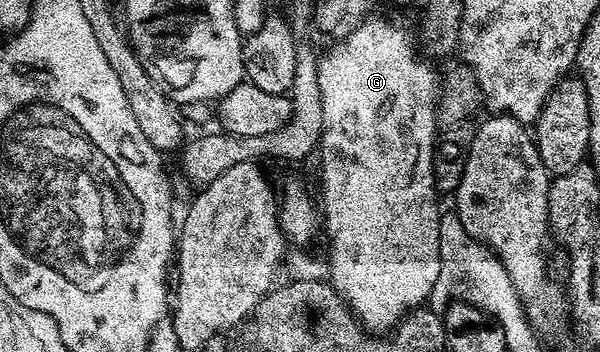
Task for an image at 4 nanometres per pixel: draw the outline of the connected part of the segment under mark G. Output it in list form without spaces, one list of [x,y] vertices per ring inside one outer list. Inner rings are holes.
[[[377,16],[371,20],[365,20],[358,28],[353,28],[329,53],[325,52],[320,57],[318,62],[318,86],[321,91],[322,102],[322,116],[323,116],[323,130],[321,134],[321,141],[319,143],[319,155],[321,154],[321,200],[319,196],[319,211],[323,217],[323,232],[324,235],[329,235],[329,274],[327,280],[333,285],[333,288],[338,292],[342,300],[345,301],[346,306],[350,309],[354,316],[357,317],[358,323],[361,324],[366,332],[372,334],[385,334],[394,329],[400,322],[401,317],[408,315],[413,308],[420,308],[426,303],[431,294],[431,290],[435,286],[435,282],[439,278],[439,270],[441,269],[441,255],[439,254],[439,226],[441,225],[441,218],[443,215],[442,209],[437,209],[437,199],[439,193],[437,190],[437,183],[433,177],[433,161],[435,159],[435,148],[433,152],[433,135],[437,132],[437,120],[439,121],[439,72],[432,68],[423,57],[417,56],[419,53],[418,45],[415,43],[415,36],[409,32],[404,32],[397,24],[392,24],[389,20],[384,20],[383,17]]]

